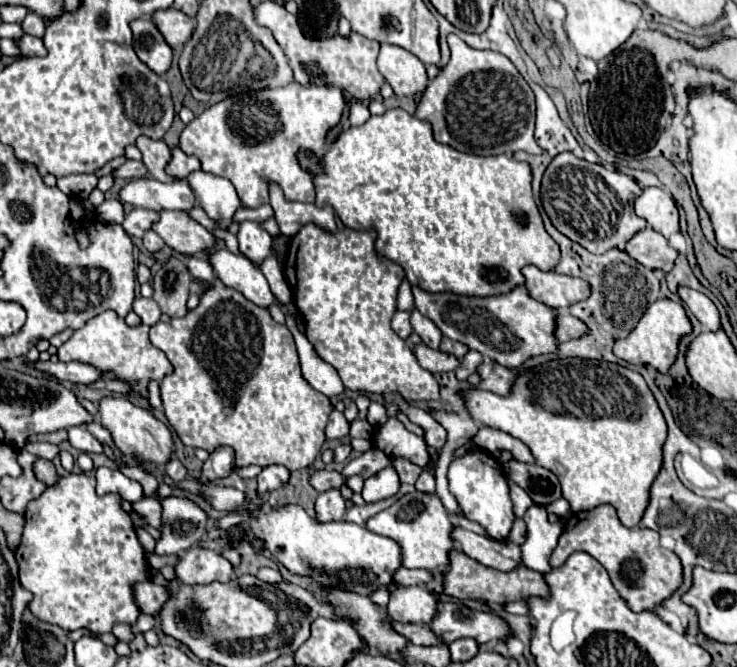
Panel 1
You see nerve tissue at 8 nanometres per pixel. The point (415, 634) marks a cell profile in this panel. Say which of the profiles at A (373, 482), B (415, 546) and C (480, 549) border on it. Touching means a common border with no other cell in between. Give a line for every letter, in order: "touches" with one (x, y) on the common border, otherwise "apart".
A: apart
B: apart
C: apart

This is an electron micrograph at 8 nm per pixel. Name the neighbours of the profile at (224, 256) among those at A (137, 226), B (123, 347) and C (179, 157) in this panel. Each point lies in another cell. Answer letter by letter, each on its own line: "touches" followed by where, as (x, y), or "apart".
A: apart
B: apart
C: apart

